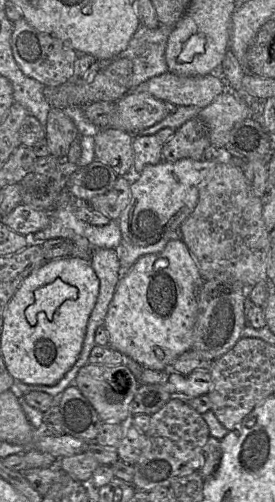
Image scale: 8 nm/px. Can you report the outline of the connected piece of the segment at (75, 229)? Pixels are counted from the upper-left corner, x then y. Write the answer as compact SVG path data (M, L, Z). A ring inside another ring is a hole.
M67 189L57 197L57 206L50 214L50 222L44 229L35 232L33 238L46 240L63 237L70 239L76 246L90 251L90 263L93 248L115 249L121 241L121 230L117 219L110 219L105 225L93 225L80 220L75 215L76 206L86 201L78 201Z

